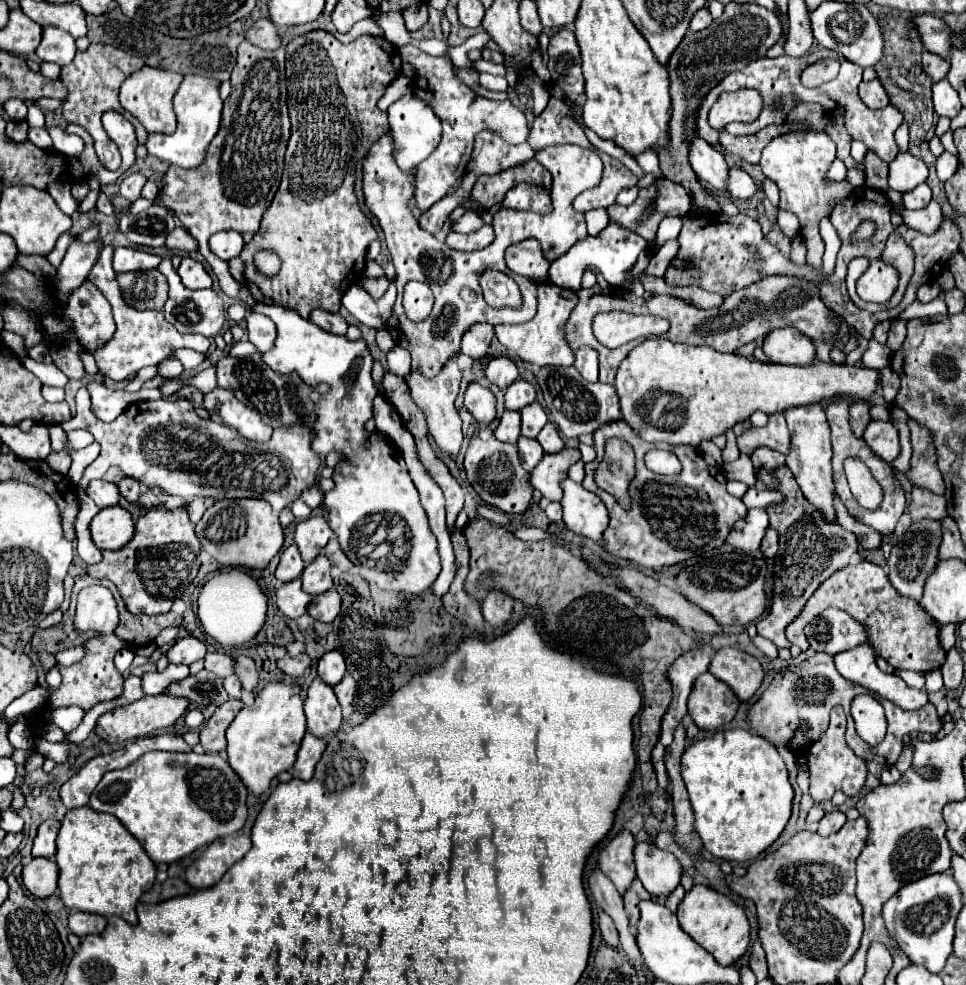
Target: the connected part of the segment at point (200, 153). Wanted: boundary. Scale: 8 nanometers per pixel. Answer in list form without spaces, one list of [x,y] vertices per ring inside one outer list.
[[[185,76],[181,88],[175,94],[175,114],[177,114],[177,130],[171,136],[165,134],[149,134],[147,150],[151,156],[157,156],[169,164],[181,168],[195,168],[203,162],[209,142],[219,130],[223,100],[219,98],[219,82],[203,76]]]

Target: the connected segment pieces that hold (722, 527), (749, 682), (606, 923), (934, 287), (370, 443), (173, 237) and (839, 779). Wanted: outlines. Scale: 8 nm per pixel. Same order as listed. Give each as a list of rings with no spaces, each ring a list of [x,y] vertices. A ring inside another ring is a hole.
[[[619,420],[617,424],[605,424],[605,428],[599,428],[593,434],[593,440],[595,440],[593,448],[597,452],[597,460],[591,462],[591,464],[585,464],[583,486],[587,490],[591,490],[593,494],[597,494],[605,502],[605,506],[609,510],[611,522],[609,522],[609,528],[605,530],[603,546],[615,556],[627,558],[627,560],[637,562],[637,564],[647,566],[647,568],[669,566],[669,564],[687,560],[687,558],[691,558],[695,554],[707,552],[707,550],[711,550],[715,546],[721,546],[725,542],[733,522],[739,520],[741,516],[745,516],[745,512],[747,512],[745,504],[739,498],[735,498],[735,496],[731,496],[727,492],[725,474],[721,470],[711,470],[705,464],[705,460],[703,460],[703,456],[701,456],[701,452],[697,448],[669,446],[667,450],[673,452],[681,462],[681,472],[673,474],[673,476],[661,476],[661,474],[655,474],[655,472],[647,470],[645,460],[643,460],[645,452],[655,448],[655,446],[641,440],[633,432],[633,428],[629,428],[629,424],[625,424],[623,420]],[[611,438],[625,440],[633,448],[635,458],[637,458],[635,478],[629,484],[629,498],[631,498],[629,508],[623,508],[613,494],[601,490],[595,484],[595,478],[593,478],[599,462],[603,460],[605,442],[611,440]],[[631,524],[641,528],[641,542],[633,542],[633,540],[627,538],[625,530]]]
[[[737,648],[717,650],[709,664],[709,672],[731,686],[739,700],[749,700],[763,682],[761,662]]]
[[[599,910],[597,916],[599,916],[599,928],[601,928],[601,934],[603,934],[603,940],[607,944],[611,944],[611,946],[617,946],[619,944],[619,936],[617,936],[617,930],[613,926],[613,920],[603,910]]]
[[[935,282],[935,284],[923,284],[923,286],[917,290],[917,300],[923,302],[923,304],[927,304],[927,302],[931,302],[933,298],[937,298],[939,294],[941,294],[941,288],[939,288],[937,282]]]
[[[255,304],[253,312],[269,316],[277,326],[275,346],[263,354],[273,370],[281,374],[297,372],[313,386],[319,382],[331,386],[329,394],[313,396],[313,402],[317,404],[313,450],[321,456],[327,456],[333,450],[343,454],[337,472],[333,474],[335,488],[327,492],[323,500],[329,512],[329,526],[337,534],[341,550],[359,568],[361,578],[377,584],[381,590],[423,594],[441,570],[437,540],[429,530],[417,488],[409,478],[399,450],[379,434],[363,430],[363,424],[373,416],[373,398],[377,396],[377,388],[371,380],[373,358],[365,340],[347,340],[346,336],[329,334],[317,328],[311,320],[301,318],[293,308]],[[379,526],[385,526],[387,536],[381,542],[385,546],[385,556],[377,558],[375,550],[381,544],[371,544],[371,538]]]
[[[177,226],[177,228],[167,236],[165,246],[167,246],[169,250],[197,250],[197,240],[193,240],[193,236],[191,236],[185,228]]]
[[[841,706],[833,708],[827,732],[821,736],[817,744],[813,744],[813,748],[809,748],[807,766],[809,766],[809,794],[819,806],[827,806],[837,790],[841,790],[849,798],[861,792],[867,778],[867,764],[865,760],[857,758],[845,742],[845,712]]]

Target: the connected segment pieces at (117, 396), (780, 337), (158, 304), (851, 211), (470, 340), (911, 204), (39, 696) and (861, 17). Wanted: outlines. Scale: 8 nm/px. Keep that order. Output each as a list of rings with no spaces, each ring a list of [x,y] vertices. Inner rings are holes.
[[[89,382],[87,390],[91,394],[91,408],[93,408],[95,416],[101,418],[103,422],[115,420],[129,404],[162,398],[162,394],[157,388],[125,392],[125,390],[111,390],[101,382]]]
[[[781,328],[765,336],[763,350],[771,362],[809,366],[815,360],[815,346],[801,332],[793,332],[793,328]]]
[[[143,270],[143,272],[127,272],[117,274],[117,282],[123,294],[123,300],[127,306],[143,312],[143,310],[163,310],[167,302],[169,286],[163,288],[161,284],[167,284],[165,276],[157,270]]]
[[[867,186],[855,188],[855,190],[853,190],[841,204],[837,204],[837,208],[835,208],[833,214],[831,214],[831,224],[835,226],[839,238],[843,240],[837,258],[851,258],[851,256],[879,254],[881,248],[883,248],[883,244],[885,244],[885,240],[887,240],[887,236],[889,236],[891,232],[897,230],[897,228],[891,224],[889,216],[891,216],[891,202],[889,202],[889,198],[887,198],[885,194],[881,194],[881,192],[877,192],[877,190],[871,190],[871,188],[867,188]],[[867,218],[873,220],[873,222],[877,224],[877,234],[875,234],[871,240],[861,242],[861,244],[857,244],[857,246],[849,244],[849,236],[851,236],[851,232],[857,228],[857,224],[859,224],[861,220],[867,220]],[[855,248],[857,248],[857,252],[855,252]]]
[[[473,324],[463,338],[461,338],[461,352],[471,358],[483,358],[487,354],[487,348],[493,338],[493,326],[491,324]]]
[[[919,184],[915,190],[903,194],[903,202],[905,202],[905,206],[909,210],[923,208],[923,206],[927,206],[931,202],[931,188],[927,184]]]
[[[35,686],[33,690],[25,692],[23,696],[19,696],[17,700],[13,700],[9,704],[9,708],[5,710],[5,718],[7,720],[17,720],[19,714],[27,714],[27,712],[35,712],[39,706],[43,706],[45,702],[49,702],[49,692],[43,686]]]
[[[823,2],[817,10],[809,14],[811,18],[811,30],[813,38],[829,50],[841,52],[849,62],[865,68],[865,66],[875,66],[875,62],[883,54],[883,38],[877,20],[869,14],[865,6],[859,6],[855,2]]]

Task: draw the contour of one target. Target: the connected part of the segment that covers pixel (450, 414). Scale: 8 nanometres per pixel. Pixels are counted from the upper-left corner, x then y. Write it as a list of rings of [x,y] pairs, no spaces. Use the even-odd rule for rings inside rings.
[[[455,358],[449,360],[449,364],[445,364],[445,368],[441,370],[439,376],[435,376],[433,380],[425,380],[423,376],[419,376],[419,372],[411,372],[407,378],[409,384],[409,392],[413,402],[423,410],[427,426],[429,426],[429,436],[433,438],[433,442],[437,444],[437,448],[451,456],[457,458],[459,448],[461,448],[461,440],[463,440],[463,432],[461,432],[461,418],[453,406],[457,392],[459,392],[459,382],[461,382],[461,372],[455,364]]]

